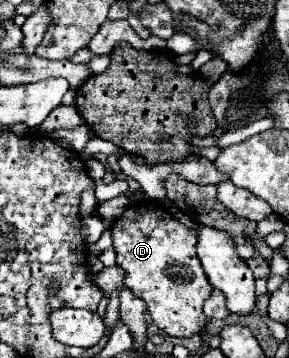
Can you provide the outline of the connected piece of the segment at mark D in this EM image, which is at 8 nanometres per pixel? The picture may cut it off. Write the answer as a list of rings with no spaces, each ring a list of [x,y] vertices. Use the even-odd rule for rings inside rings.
[[[141,200],[129,206],[111,226],[117,266],[127,272],[125,286],[147,302],[151,320],[169,336],[189,338],[207,324],[203,302],[213,288],[195,252],[195,232],[179,222],[163,202]]]

